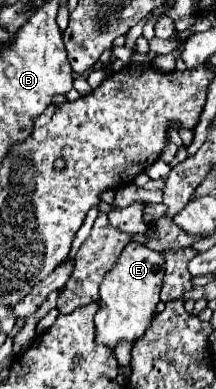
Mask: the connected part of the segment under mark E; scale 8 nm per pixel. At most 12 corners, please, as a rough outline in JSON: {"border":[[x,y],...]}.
{"border":[[123,248],[99,286],[95,340],[135,342],[159,304],[163,254]]}

